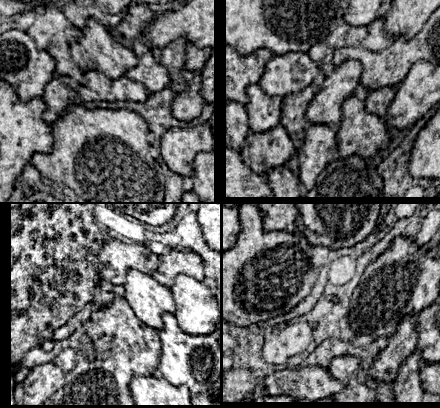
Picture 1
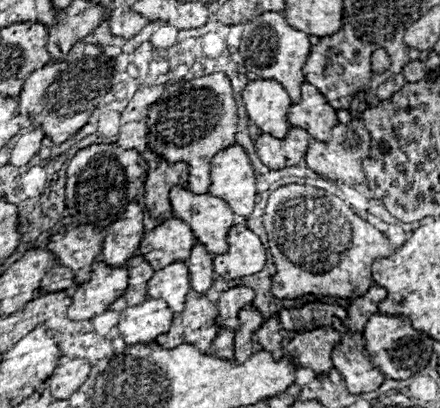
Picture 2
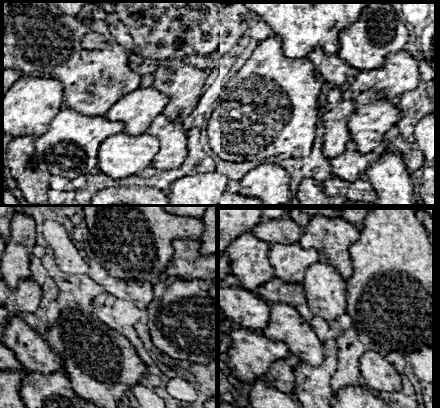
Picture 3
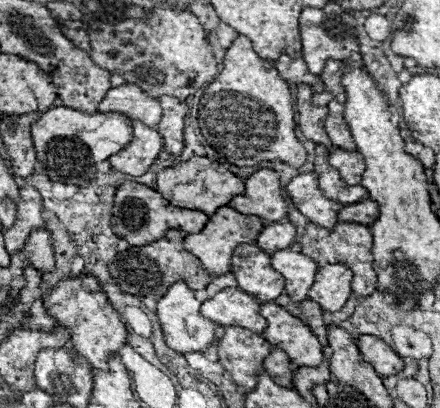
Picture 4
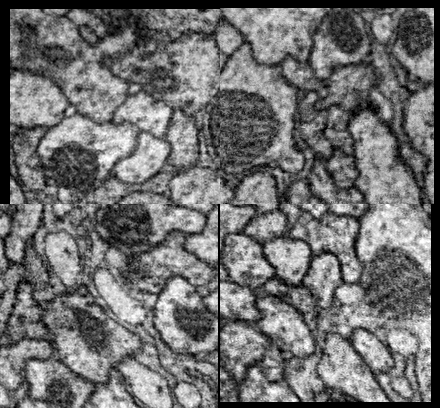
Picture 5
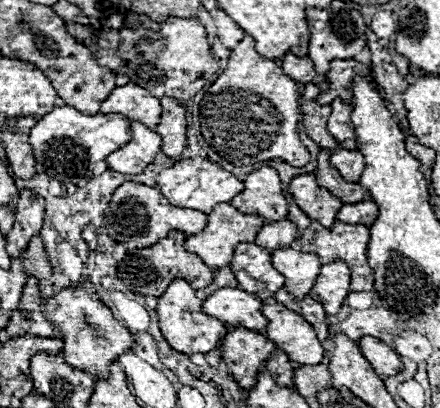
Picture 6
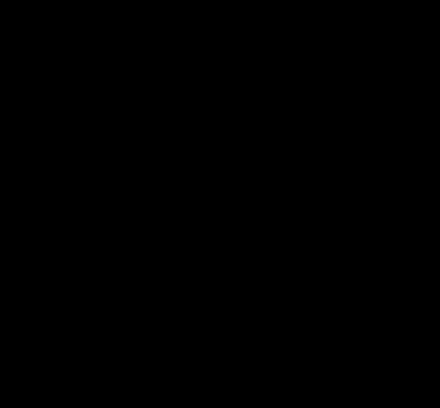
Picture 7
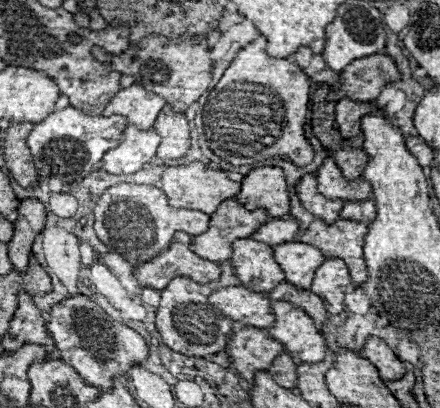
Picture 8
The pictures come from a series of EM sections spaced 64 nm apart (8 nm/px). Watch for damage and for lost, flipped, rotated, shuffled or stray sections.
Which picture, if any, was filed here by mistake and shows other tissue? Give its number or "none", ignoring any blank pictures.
none

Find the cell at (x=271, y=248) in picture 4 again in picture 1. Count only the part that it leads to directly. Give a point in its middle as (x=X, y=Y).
(x=236, y=118)

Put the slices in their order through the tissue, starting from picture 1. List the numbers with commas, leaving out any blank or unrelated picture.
1, 3, 2, 8, 5, 6, 4

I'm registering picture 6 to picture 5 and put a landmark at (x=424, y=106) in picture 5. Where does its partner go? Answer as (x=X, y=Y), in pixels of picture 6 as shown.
(x=431, y=99)

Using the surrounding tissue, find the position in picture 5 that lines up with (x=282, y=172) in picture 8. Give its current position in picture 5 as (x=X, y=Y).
(x=275, y=179)

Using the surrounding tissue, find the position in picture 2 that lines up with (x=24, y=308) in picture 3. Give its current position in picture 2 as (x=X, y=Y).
(x=109, y=19)

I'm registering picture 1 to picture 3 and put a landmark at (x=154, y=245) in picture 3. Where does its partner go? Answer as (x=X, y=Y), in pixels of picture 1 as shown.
(x=271, y=250)

